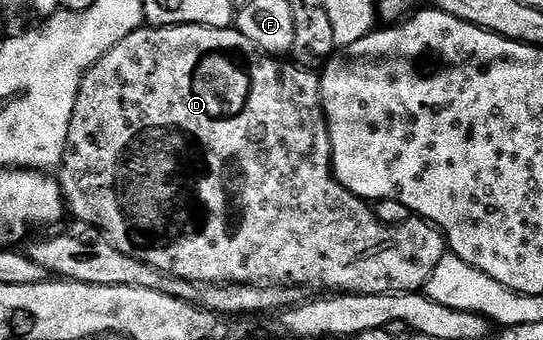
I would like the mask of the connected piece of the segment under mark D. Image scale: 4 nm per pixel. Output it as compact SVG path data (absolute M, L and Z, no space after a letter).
M165 26L165 27L162 27L162 28L161 28L161 29L158 29L158 30L157 30L157 31L156 31L156 32L149 32L149 33L153 33L153 34L145 34L145 33L146 33L146 32L138 32L138 33L136 33L136 34L132 34L132 35L131 35L131 36L123 36L123 40L119 40L119 41L118 41L118 42L113 42L113 43L112 43L112 45L110 45L110 47L111 47L111 48L110 48L110 50L109 50L109 51L107 51L107 52L106 52L106 54L104 54L104 53L102 53L102 54L101 54L101 55L100 55L100 57L98 57L98 59L97 59L97 61L96 61L96 62L94 62L94 63L93 63L93 65L92 65L92 66L90 66L90 67L89 67L89 69L88 69L88 70L86 70L86 71L85 71L85 73L84 73L84 74L82 74L82 75L81 75L81 83L80 83L80 84L79 84L79 92L78 92L78 93L77 93L77 95L76 95L76 96L75 96L75 112L71 112L71 128L70 128L70 129L69 129L69 131L68 131L68 132L67 132L67 144L66 144L66 145L65 145L65 154L64 154L64 156L63 156L63 157L61 157L61 167L60 167L60 170L59 170L59 181L60 181L60 183L61 183L61 194L62 194L62 196L63 196L63 197L64 197L64 198L65 198L65 205L66 205L66 207L67 207L67 210L68 210L68 213L69 213L69 214L70 214L70 215L72 215L72 214L73 214L73 215L72 215L72 217L73 217L73 218L74 218L74 219L76 219L76 221L78 221L78 222L86 222L86 223L87 223L87 224L91 224L91 225L92 225L92 226L94 226L94 227L95 227L95 228L99 228L99 229L100 229L100 230L102 230L102 231L103 231L103 232L104 232L104 234L106 234L106 235L107 235L107 237L109 237L109 238L110 238L110 239L111 239L111 241L113 241L113 243L114 243L114 244L115 244L115 248L119 248L119 252L127 252L127 256L135 256L135 260L143 260L143 261L144 261L144 262L146 262L146 263L147 263L147 264L151 264L151 265L152 265L152 266L154 266L154 267L155 267L155 268L159 268L159 269L160 269L160 270L162 270L162 271L163 271L163 272L164 272L164 274L170 274L170 276L171 276L171 277L172 277L172 278L182 278L182 279L183 279L183 280L187 280L187 281L188 281L188 282L195 282L195 283L198 283L198 284L228 284L228 283L231 283L231 282L247 282L247 283L250 283L250 284L285 284L285 283L288 283L288 282L290 282L290 283L292 283L292 285L294 285L294 286L296 286L296 287L298 287L298 288L310 288L310 287L309 287L309 286L326 286L326 288L327 288L327 289L329 289L329 290L326 290L326 291L329 291L329 292L344 292L344 293L346 293L346 294L411 294L411 293L414 293L414 292L421 292L421 291L424 291L424 289L425 289L425 285L426 285L426 284L428 284L428 282L429 282L429 281L430 281L430 280L431 280L431 276L432 276L432 275L433 275L433 273L434 273L434 272L435 272L435 268L439 268L439 260L443 260L443 259L444 259L444 258L445 258L445 256L446 256L446 253L447 253L447 243L446 243L446 240L445 240L445 235L444 235L444 233L442 233L442 231L440 231L440 230L438 230L438 229L437 229L437 227L436 227L436 226L434 226L434 225L433 225L433 223L431 223L431 222L426 222L426 221L425 221L425 219L423 219L423 218L418 218L418 217L416 217L416 216L410 216L410 218L409 218L409 219L407 219L407 221L406 221L406 222L405 222L405 223L403 223L403 224L402 224L402 225L401 225L401 226L388 226L388 225L387 225L387 224L383 224L383 223L382 223L382 222L380 222L380 220L379 220L379 219L378 219L378 218L377 218L377 216L376 216L376 213L375 213L375 210L374 210L374 207L373 207L373 206L372 206L372 205L370 205L370 203L369 203L369 202L368 202L368 201L366 201L366 199L363 199L363 198L360 198L360 197L359 197L359 196L355 196L355 195L354 195L354 194L352 194L352 193L351 193L351 192L350 192L350 191L349 191L349 190L348 190L348 188L346 188L346 187L345 187L345 185L344 185L344 184L343 184L343 183L341 183L341 182L340 182L340 180L339 180L339 179L337 179L337 177L336 177L336 176L334 176L334 174L333 174L333 153L332 153L332 152L331 152L331 136L330 136L330 135L329 135L329 125L328 125L328 124L327 124L327 120L326 120L326 119L325 119L325 109L324 109L324 108L323 108L323 100L322 100L322 99L321 99L321 80L320 80L320 77L318 77L318 75L317 75L317 74L316 74L316 73L314 73L314 71L313 71L313 70L312 70L312 69L309 69L309 68L306 68L306 67L304 67L304 66L298 66L298 65L296 65L296 64L294 64L294 63L293 63L293 62L292 62L292 61L289 61L289 60L287 60L287 61L281 61L281 60L278 60L278 59L277 59L277 58L276 58L276 57L273 57L273 56L268 56L268 55L264 55L264 54L262 54L262 53L261 53L261 51L259 51L259 50L257 50L257 49L256 49L256 48L255 48L255 44L251 44L251 40L247 40L247 36L243 36L243 35L242 35L242 34L240 34L240 33L239 33L239 31L237 31L237 30L236 30L236 28L230 28L230 29L227 29L227 30L224 30L224 29L223 29L223 28L211 28L211 27L210 27L210 26Z

